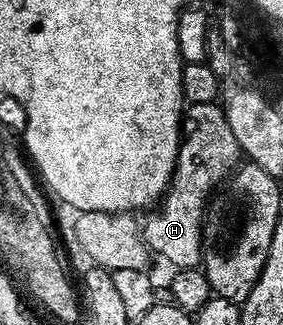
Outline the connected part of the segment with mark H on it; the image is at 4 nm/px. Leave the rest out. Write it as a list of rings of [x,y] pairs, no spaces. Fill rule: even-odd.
[[[217,102],[184,107],[181,147],[173,179],[169,181],[165,197],[148,215],[150,218],[143,222],[145,243],[158,259],[161,257],[170,262],[177,270],[191,270],[202,265],[201,227],[207,203],[214,191],[237,169],[242,158],[243,153],[234,132],[231,132],[224,109]]]

